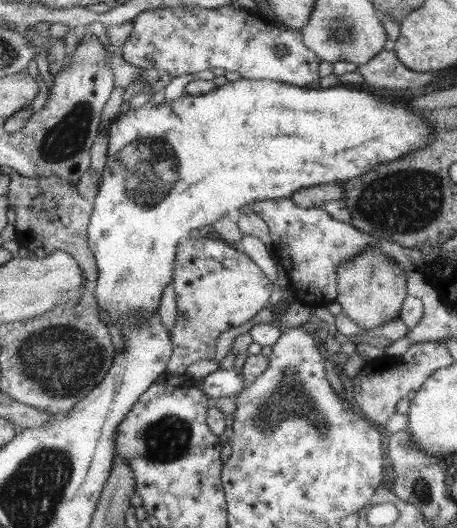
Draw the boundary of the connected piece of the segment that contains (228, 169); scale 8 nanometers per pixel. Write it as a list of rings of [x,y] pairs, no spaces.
[[[241,77],[234,82],[216,86],[213,92],[204,95],[183,94],[178,99],[166,101],[160,105],[145,103],[139,109],[129,109],[119,115],[112,123],[109,130],[109,156],[102,172],[102,183],[97,198],[93,200],[94,211],[88,228],[88,239],[91,250],[98,262],[98,280],[92,289],[98,298],[100,311],[104,319],[113,318],[125,328],[124,324],[131,319],[145,319],[148,321],[155,313],[159,313],[163,298],[163,291],[174,282],[176,255],[183,243],[190,242],[191,232],[203,226],[209,226],[225,216],[234,216],[235,212],[245,205],[251,205],[256,200],[269,200],[290,197],[296,190],[317,186],[318,184],[341,183],[353,176],[361,176],[372,166],[391,162],[402,158],[408,152],[419,150],[424,144],[432,140],[433,132],[429,123],[406,104],[405,98],[399,101],[389,101],[370,92],[354,88],[334,86],[324,89],[306,89],[285,83],[278,83],[267,79],[253,80]]]

